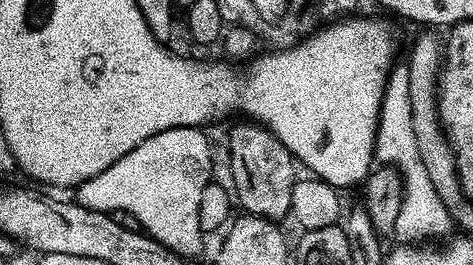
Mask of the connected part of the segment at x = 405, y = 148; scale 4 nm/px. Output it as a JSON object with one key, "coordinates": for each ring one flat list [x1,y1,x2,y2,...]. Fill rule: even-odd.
{"coordinates":[[403,63,396,64,388,77,379,110,378,131,375,133,375,156,380,162,398,169,403,177,403,202,397,215,394,236,403,243,423,243,431,239,427,237,446,238,452,232,453,222,445,203,441,203,437,190,433,188,429,171,425,171,425,163,421,163,421,155,417,151,417,135,413,135,412,103,409,101,409,75]]}

